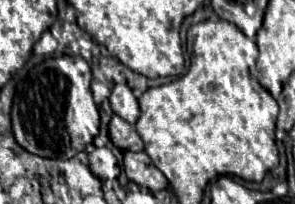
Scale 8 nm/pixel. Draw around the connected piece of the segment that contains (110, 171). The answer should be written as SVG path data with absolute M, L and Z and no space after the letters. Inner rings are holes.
M94 148L88 154L88 166L92 174L98 176L100 180L114 180L120 174L118 160L108 148Z

